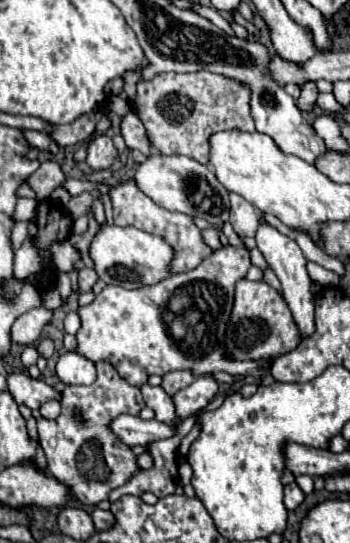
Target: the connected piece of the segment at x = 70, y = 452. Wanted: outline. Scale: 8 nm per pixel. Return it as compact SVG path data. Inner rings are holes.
M108 362L96 364L98 378L92 386L66 386L62 392L62 414L52 422L38 420L38 442L46 454L50 474L68 486L70 494L82 504L100 504L108 494L124 486L140 472L136 454L128 444L118 440L110 424L122 414L138 416L146 406L138 386L128 384Z

